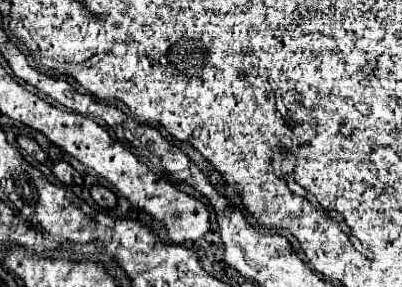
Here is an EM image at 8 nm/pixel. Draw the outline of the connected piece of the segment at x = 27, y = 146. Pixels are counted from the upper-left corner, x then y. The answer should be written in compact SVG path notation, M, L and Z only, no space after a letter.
M17 136L17 144L19 144L29 156L33 156L37 162L45 162L45 160L47 160L47 154L43 152L43 148L41 148L33 138L29 138L29 136Z

